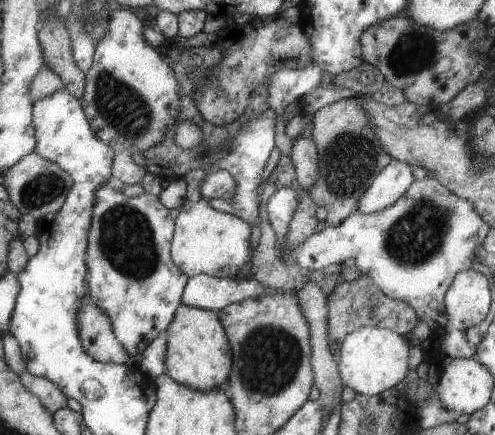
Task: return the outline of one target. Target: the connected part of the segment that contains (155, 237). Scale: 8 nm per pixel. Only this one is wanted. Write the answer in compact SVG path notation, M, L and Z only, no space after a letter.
M105 181L95 191L94 219L90 227L90 243L86 247L85 262L88 302L99 306L111 319L115 337L129 355L141 353L160 331L166 329L181 305L182 291L189 278L169 257L169 239L173 237L173 219L161 205L158 196L142 192L128 198L117 188L115 181Z

